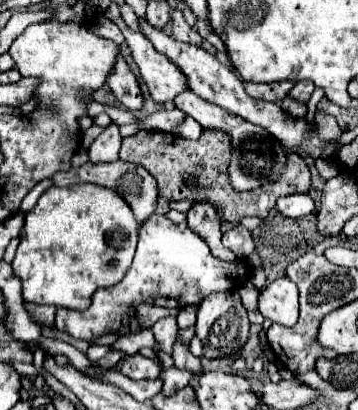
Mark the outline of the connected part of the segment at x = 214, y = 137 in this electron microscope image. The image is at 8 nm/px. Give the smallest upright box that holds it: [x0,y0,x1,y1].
[120,129,310,223]

